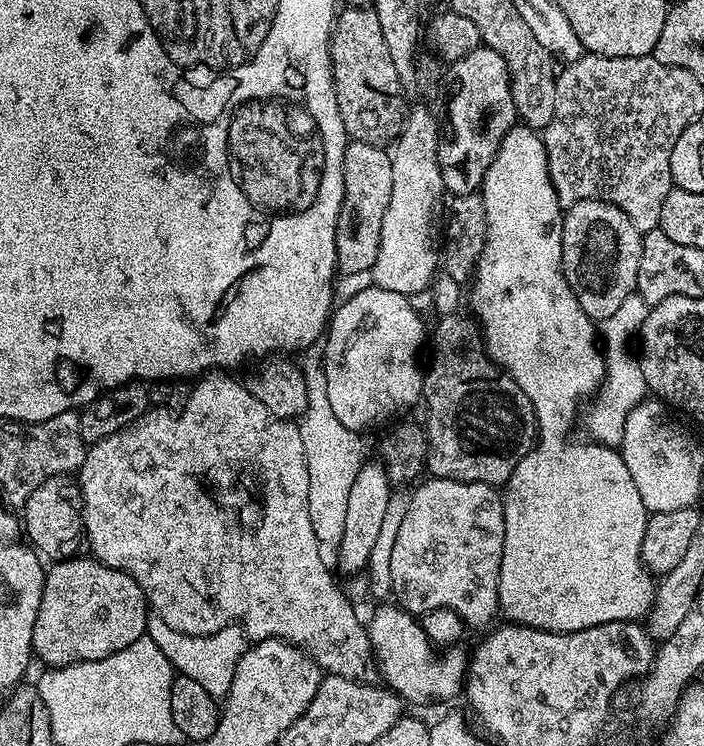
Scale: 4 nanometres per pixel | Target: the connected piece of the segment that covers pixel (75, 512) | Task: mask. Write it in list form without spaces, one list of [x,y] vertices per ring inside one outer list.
[[[71,475],[51,476],[38,490],[30,494],[30,498],[22,505],[22,532],[28,535],[27,543],[41,557],[49,561],[67,560],[75,557],[82,548],[82,501],[79,483]]]

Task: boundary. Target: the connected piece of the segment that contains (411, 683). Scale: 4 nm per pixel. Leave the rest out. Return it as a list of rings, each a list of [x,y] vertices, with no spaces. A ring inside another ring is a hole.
[[[392,604],[378,609],[372,621],[366,624],[372,655],[387,687],[409,705],[428,704],[431,700],[452,700],[456,695],[459,697],[468,675],[469,653],[449,647],[444,650],[449,652],[436,656],[437,649],[422,630],[419,619],[403,606]]]

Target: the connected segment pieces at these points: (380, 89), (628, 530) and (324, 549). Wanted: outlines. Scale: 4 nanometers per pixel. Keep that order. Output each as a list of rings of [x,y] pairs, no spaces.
[[[371,7],[364,8],[348,8],[339,13],[336,17],[335,24],[332,25],[332,37],[330,38],[330,58],[332,59],[332,90],[336,93],[336,101],[338,102],[338,114],[342,114],[342,126],[348,131],[349,137],[358,142],[366,142],[367,144],[377,144],[380,147],[391,145],[398,138],[406,117],[406,106],[403,106],[399,97],[402,91],[400,83],[400,75],[394,67],[390,57],[390,50],[387,49],[386,42],[383,41],[382,25],[378,23],[378,14],[372,11]]]
[[[527,126],[511,128],[506,134],[506,138],[502,138],[502,142],[496,151],[496,157],[490,162],[490,166],[486,170],[484,183],[480,185],[478,194],[484,200],[486,231],[480,258],[476,262],[476,270],[470,277],[473,312],[471,312],[471,315],[478,321],[478,327],[484,337],[484,347],[487,348],[488,355],[492,357],[495,364],[500,365],[504,371],[510,373],[514,382],[518,382],[518,386],[522,386],[522,394],[526,394],[526,398],[530,398],[530,402],[536,411],[538,452],[540,448],[541,454],[544,455],[529,454],[524,456],[522,462],[518,462],[518,466],[514,466],[514,474],[510,474],[507,484],[503,485],[502,488],[504,549],[502,550],[502,566],[500,567],[500,581],[498,582],[499,611],[502,616],[505,616],[503,618],[505,621],[526,628],[539,628],[542,632],[580,632],[583,628],[602,626],[606,622],[643,621],[651,612],[654,599],[654,576],[645,568],[640,557],[642,538],[650,513],[643,505],[641,495],[638,494],[637,487],[634,486],[634,481],[630,478],[626,462],[623,461],[621,453],[615,447],[595,442],[575,444],[574,441],[568,440],[568,431],[571,430],[572,423],[575,420],[577,423],[578,413],[581,411],[582,405],[599,389],[600,384],[604,381],[604,353],[598,343],[597,325],[584,313],[578,298],[574,298],[574,294],[564,277],[564,267],[562,266],[564,212],[558,194],[552,185],[541,133]]]
[[[308,404],[298,427],[302,434],[302,446],[306,450],[306,466],[310,474],[310,522],[314,526],[314,534],[318,538],[318,554],[322,554],[322,562],[335,565],[340,559],[340,543],[342,528],[346,526],[346,502],[350,499],[350,486],[354,486],[354,478],[358,478],[358,470],[366,463],[364,444],[361,433],[351,432],[342,422],[338,422],[334,409],[330,404]]]

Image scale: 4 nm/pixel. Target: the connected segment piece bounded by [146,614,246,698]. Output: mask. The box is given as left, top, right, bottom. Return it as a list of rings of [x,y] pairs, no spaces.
[[[152,614],[148,618],[146,636],[154,642],[154,646],[158,646],[158,650],[162,650],[162,654],[166,654],[166,658],[179,675],[194,678],[194,682],[199,682],[211,696],[224,698],[228,695],[230,684],[234,682],[236,664],[246,651],[246,644],[240,640],[232,640],[230,633],[228,628],[223,628],[210,633],[209,636],[182,634],[166,626],[166,621],[161,616]]]

